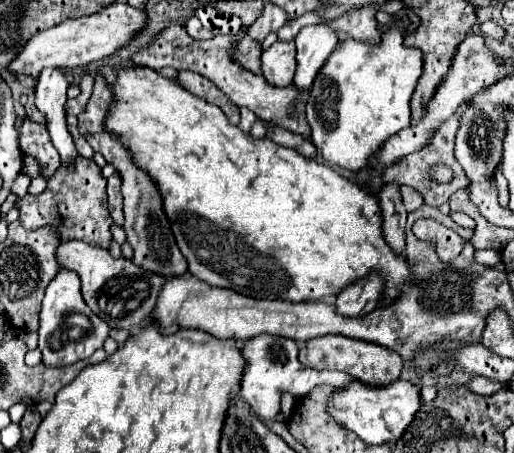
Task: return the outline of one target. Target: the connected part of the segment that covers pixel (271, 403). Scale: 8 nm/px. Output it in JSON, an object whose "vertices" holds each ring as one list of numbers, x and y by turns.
{"vertices":[[275,335,251,337,243,345,243,355,247,359,247,371,243,373,239,395,249,403,249,407,261,421,279,421,283,393,309,393,317,385,339,387,343,383,355,381,351,375,341,371,319,371,305,367,297,359,297,343,285,337,275,337]]}

